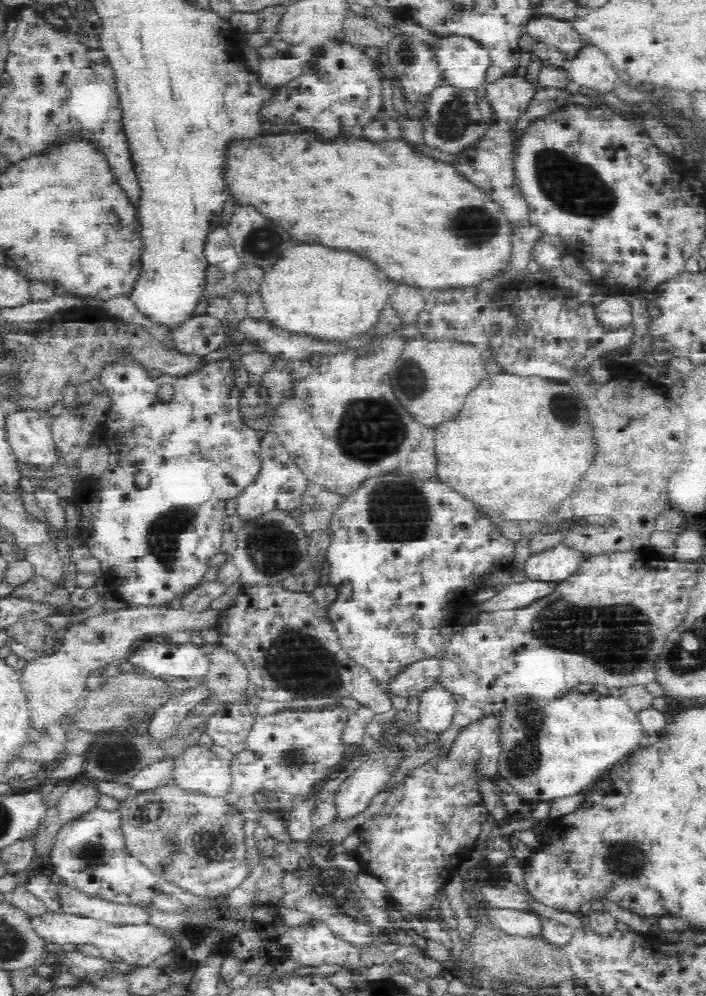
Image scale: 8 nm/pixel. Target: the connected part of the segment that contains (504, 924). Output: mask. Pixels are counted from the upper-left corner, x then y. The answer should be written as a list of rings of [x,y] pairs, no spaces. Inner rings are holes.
[[[503,908],[490,910],[490,917],[499,924],[504,930],[508,930],[514,935],[528,935],[534,937],[543,937],[542,916],[544,912],[540,909],[516,910],[515,908]]]

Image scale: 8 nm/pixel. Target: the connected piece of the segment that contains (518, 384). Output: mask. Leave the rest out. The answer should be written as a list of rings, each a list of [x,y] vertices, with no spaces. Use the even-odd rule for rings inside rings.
[[[494,374],[466,398],[460,414],[434,428],[436,477],[464,498],[473,500],[490,519],[555,523],[557,506],[570,497],[594,456],[594,440],[584,406],[564,384],[538,376]]]

